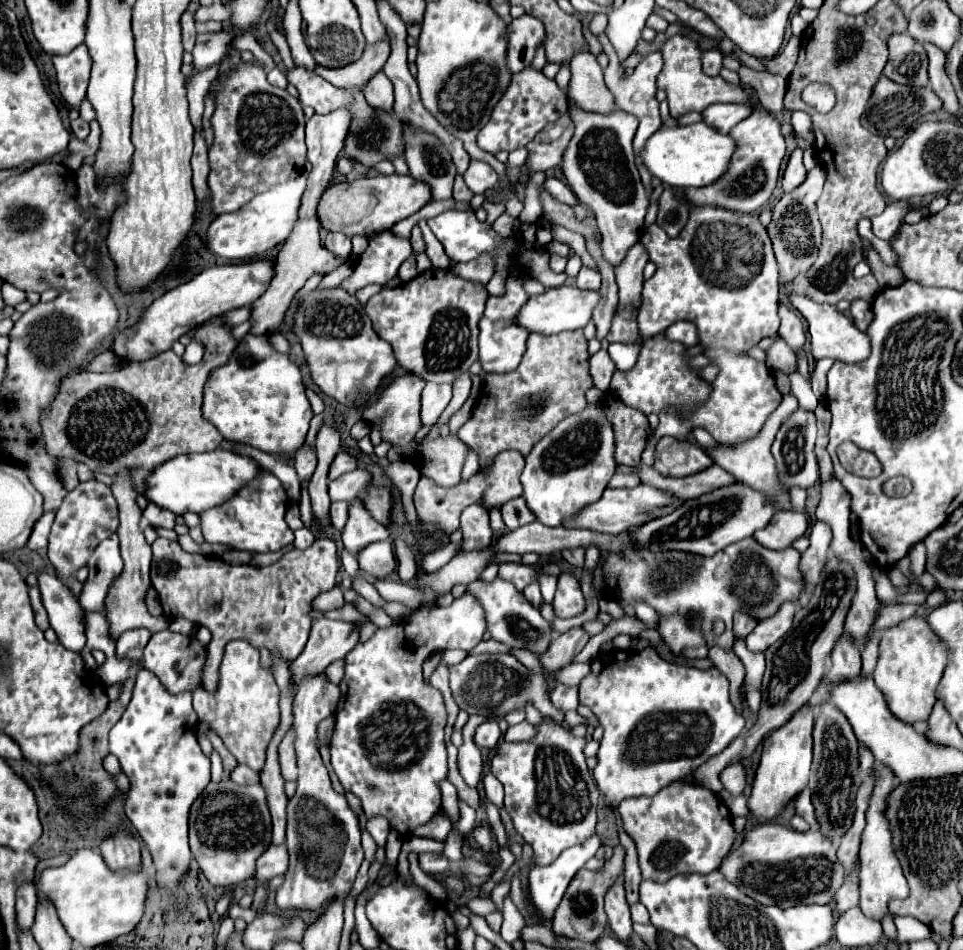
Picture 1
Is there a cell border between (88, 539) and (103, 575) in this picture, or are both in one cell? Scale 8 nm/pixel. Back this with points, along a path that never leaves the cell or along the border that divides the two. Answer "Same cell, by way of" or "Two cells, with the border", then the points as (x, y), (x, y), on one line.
Two cells, with the border (87, 566), (94, 548), (102, 540), (116, 533)

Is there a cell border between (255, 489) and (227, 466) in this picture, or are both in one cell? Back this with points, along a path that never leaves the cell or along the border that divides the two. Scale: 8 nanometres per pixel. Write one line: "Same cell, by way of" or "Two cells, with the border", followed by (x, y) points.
Two cells, with the border (199, 513), (202, 513), (205, 509), (219, 506), (232, 498), (244, 484), (247, 484), (250, 480), (254, 479), (254, 476), (257, 476), (260, 467)

